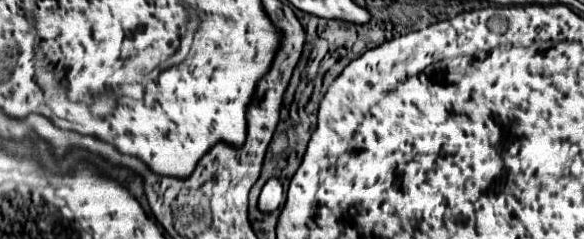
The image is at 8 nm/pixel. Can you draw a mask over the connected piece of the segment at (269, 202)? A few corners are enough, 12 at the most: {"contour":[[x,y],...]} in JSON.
{"contour":[[269,180],[259,196],[259,210],[271,214],[281,206],[283,186]]}

